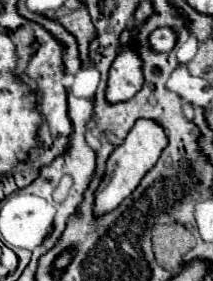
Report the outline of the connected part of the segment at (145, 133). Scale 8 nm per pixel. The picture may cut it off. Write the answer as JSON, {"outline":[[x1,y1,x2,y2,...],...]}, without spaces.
{"outline":[[147,118,137,120,135,126,131,128,129,136,125,138,125,142,119,144,107,160,107,172,95,192,95,214,101,216,101,214,117,208,139,186,143,176,151,170,151,166,155,166,155,162,159,160,159,154,165,148,167,148,167,134,165,134,163,126,159,126,159,122,147,120]]}

